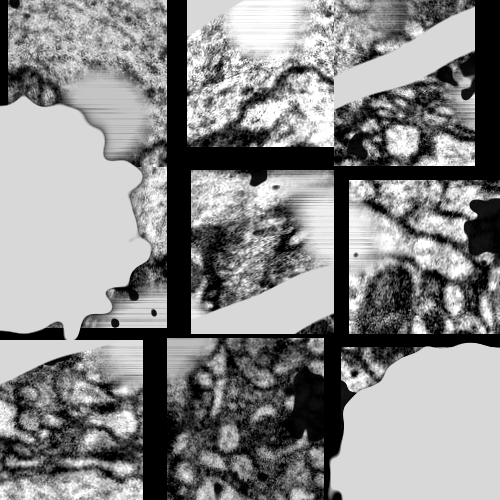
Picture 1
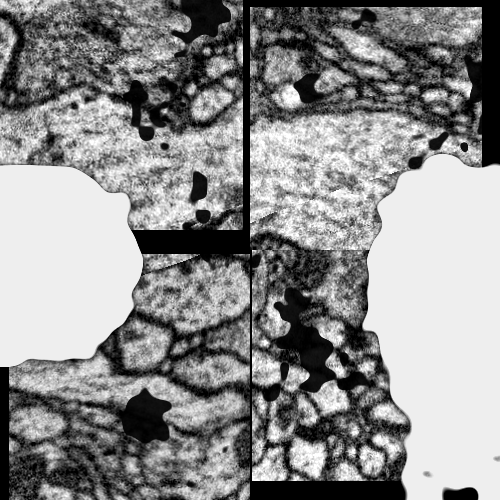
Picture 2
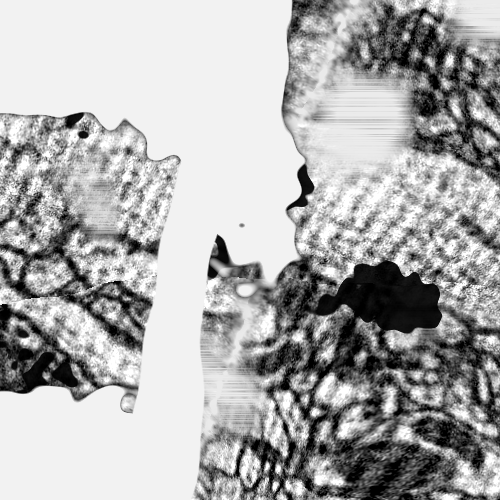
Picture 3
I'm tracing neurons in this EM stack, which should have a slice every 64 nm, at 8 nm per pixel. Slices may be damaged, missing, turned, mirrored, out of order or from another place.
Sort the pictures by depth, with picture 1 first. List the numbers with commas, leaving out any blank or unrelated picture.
1, 2, 3

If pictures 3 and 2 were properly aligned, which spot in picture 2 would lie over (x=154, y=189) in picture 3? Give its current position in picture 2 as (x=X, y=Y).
(x=149, y=180)

